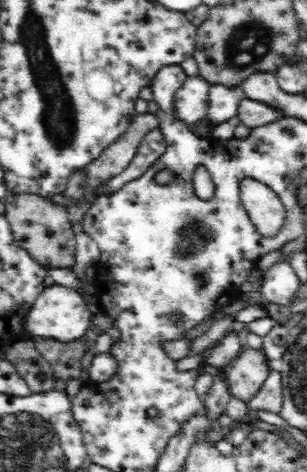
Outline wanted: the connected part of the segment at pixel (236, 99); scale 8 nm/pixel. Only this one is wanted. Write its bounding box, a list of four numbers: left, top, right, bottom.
[205,84,244,127]

